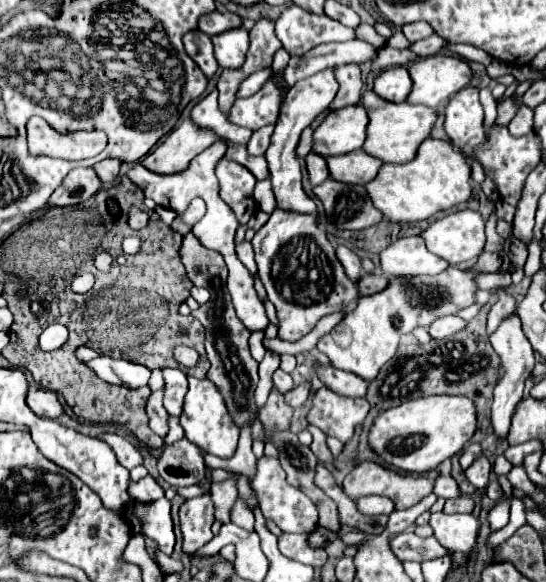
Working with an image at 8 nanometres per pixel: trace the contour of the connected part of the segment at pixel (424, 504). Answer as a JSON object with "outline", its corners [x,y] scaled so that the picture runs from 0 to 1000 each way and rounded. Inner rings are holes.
{"outline":[[[784,849],[784,852],[773,856],[766,866],[751,869],[751,873],[744,873],[744,876],[722,876],[722,880],[714,883],[707,914],[711,914],[714,921],[722,921],[722,918],[733,918],[733,914],[740,914],[744,907],[751,907],[769,883],[777,883],[777,880],[788,876],[788,869],[799,863],[799,856],[802,856],[799,849]]]}

